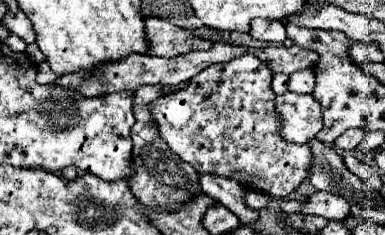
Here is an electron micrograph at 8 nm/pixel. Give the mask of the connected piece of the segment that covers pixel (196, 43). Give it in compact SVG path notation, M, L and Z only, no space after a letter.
M145 19L145 31L149 39L149 55L159 57L175 57L189 51L203 51L203 47L211 47L211 41L203 41L195 35L187 35L185 29L163 21L163 19Z

